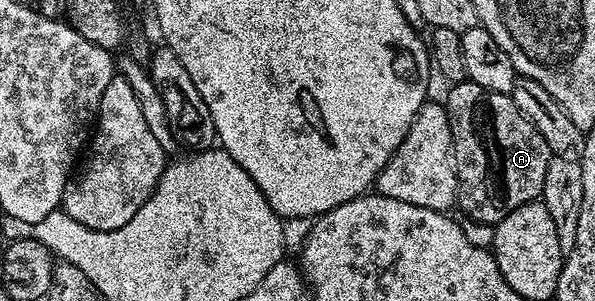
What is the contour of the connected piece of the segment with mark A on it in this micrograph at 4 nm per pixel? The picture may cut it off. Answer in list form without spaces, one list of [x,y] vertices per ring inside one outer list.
[[[468,80],[452,83],[448,89],[449,95],[443,98],[446,112],[453,110],[453,106],[469,106],[469,114],[477,118],[477,126],[485,130],[485,142],[489,142],[489,154],[493,154],[493,174],[497,174],[497,194],[501,194],[501,202],[515,209],[520,207],[517,202],[523,205],[538,201],[543,192],[543,180],[547,180],[551,157],[547,140],[543,140],[527,116],[515,108],[510,95],[485,90]]]

